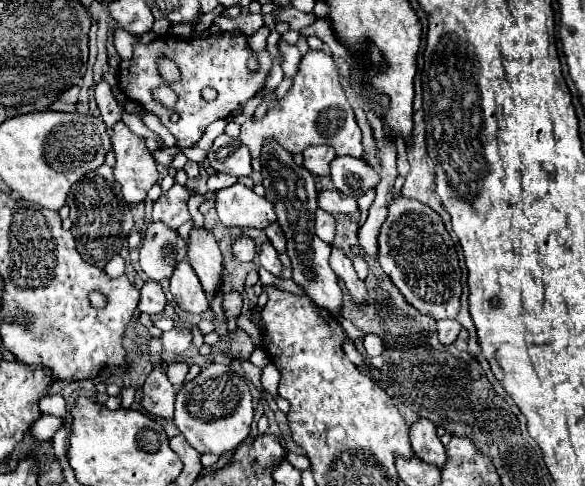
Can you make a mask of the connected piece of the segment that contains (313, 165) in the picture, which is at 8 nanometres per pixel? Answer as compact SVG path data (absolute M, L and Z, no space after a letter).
M327 145L307 147L303 151L303 159L303 165L309 173L313 173L315 177L325 177L329 175L329 163L335 159L335 151Z

